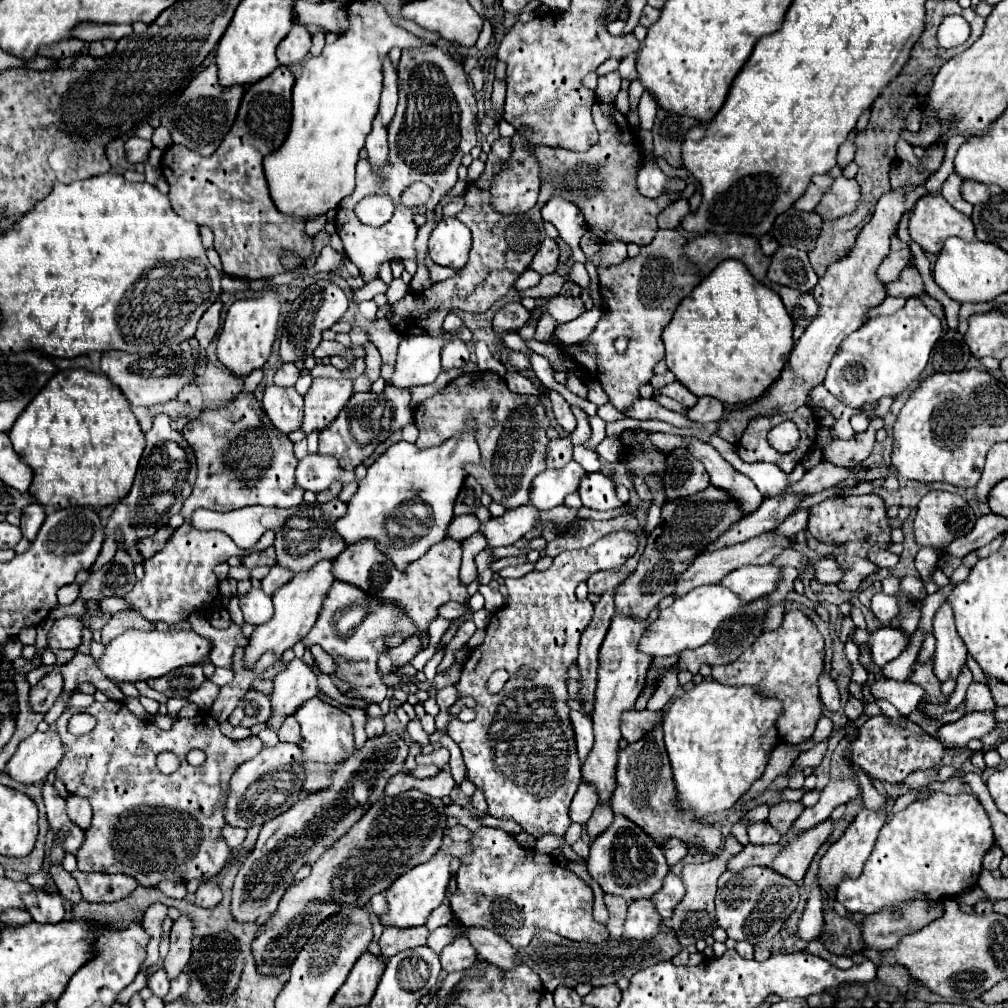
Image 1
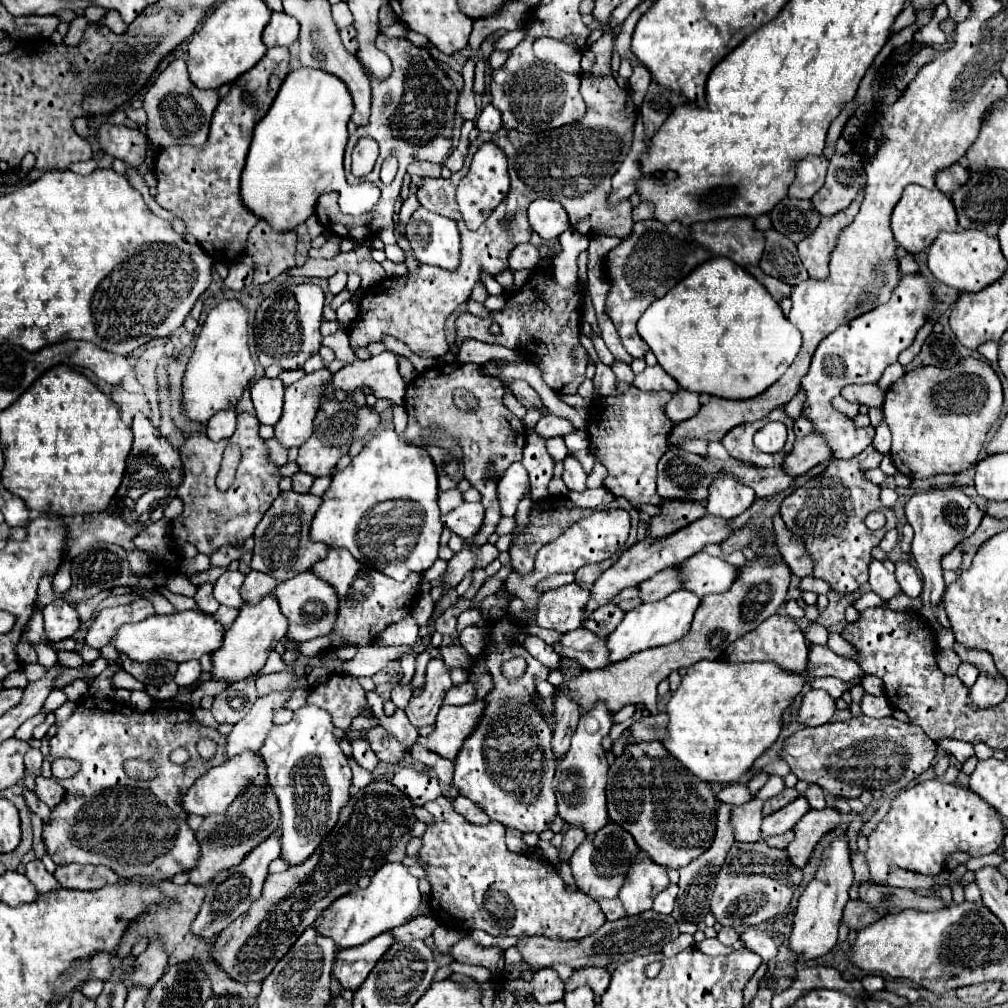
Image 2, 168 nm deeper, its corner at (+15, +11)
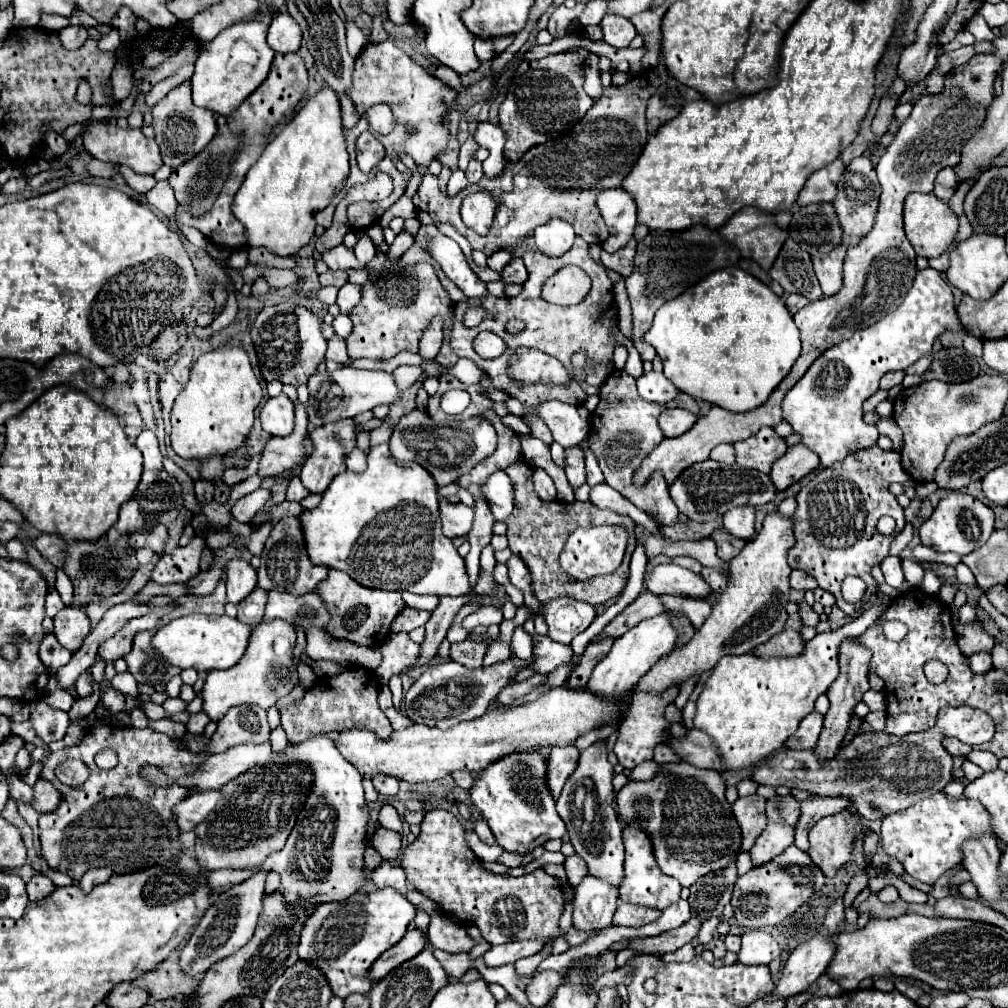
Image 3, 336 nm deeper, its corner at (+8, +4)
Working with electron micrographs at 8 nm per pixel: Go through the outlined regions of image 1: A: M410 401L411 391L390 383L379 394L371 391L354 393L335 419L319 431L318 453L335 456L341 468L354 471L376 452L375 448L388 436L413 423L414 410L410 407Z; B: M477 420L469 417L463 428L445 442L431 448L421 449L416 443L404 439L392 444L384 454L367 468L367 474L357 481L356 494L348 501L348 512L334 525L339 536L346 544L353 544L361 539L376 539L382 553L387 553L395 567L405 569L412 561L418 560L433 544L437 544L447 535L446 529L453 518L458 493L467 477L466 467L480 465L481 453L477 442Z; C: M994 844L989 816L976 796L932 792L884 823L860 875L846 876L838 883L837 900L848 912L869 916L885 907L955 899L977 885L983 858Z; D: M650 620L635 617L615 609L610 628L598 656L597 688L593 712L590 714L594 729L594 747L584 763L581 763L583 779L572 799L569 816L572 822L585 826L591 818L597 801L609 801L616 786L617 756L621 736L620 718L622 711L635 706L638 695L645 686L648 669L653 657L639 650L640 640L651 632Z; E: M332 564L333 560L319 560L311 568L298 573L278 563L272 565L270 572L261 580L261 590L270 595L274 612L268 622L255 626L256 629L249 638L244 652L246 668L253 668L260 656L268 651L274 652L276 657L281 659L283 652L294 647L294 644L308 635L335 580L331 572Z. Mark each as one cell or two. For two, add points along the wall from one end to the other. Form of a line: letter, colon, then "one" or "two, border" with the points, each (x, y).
A: one
B: one
C: one
D: two, border (583, 779), (589, 781), (595, 787), (599, 800)
E: two, border (294, 572), (293, 576), (281, 585), (271, 597)

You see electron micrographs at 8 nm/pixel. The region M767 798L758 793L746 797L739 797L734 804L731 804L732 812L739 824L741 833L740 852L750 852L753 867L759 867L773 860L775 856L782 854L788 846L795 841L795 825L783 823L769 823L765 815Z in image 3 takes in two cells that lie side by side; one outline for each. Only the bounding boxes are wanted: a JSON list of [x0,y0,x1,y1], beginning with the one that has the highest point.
[[731,793,769,852],[750,823,795,867]]

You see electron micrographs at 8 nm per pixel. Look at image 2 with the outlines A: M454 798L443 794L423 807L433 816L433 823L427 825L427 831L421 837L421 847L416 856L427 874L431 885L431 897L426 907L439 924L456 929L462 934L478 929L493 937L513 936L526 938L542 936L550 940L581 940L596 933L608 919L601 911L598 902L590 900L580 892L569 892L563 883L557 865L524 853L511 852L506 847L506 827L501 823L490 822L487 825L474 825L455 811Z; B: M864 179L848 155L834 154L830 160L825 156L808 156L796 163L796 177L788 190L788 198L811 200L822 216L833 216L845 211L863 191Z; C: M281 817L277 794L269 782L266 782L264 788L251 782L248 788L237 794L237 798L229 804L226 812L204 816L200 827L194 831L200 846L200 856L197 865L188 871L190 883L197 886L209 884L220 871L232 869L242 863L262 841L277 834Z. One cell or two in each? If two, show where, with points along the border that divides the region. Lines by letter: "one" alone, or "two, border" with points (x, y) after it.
A: one
B: two, border (829, 160), (822, 186), (809, 199)
C: one

